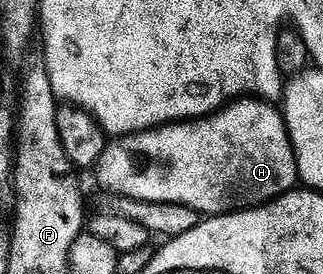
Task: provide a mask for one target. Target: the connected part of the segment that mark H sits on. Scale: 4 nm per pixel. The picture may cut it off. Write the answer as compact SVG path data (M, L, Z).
M246 96L205 118L170 122L156 130L144 130L142 134L112 141L106 145L101 161L95 167L95 175L103 189L121 194L117 196L122 199L177 204L191 208L201 216L220 216L236 211L238 207L256 208L288 194L299 182L293 141L285 129L282 111L273 106L276 105L270 101Z

